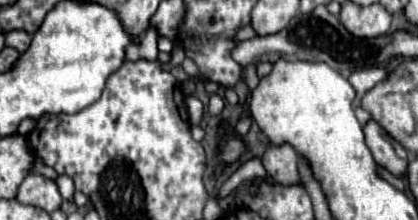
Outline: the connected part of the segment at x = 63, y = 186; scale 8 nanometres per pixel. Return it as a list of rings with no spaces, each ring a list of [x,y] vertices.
[[[60,174],[56,178],[56,184],[58,184],[60,192],[62,192],[62,198],[64,200],[72,200],[72,194],[74,194],[74,182],[72,182],[72,178],[66,176],[66,174]]]

